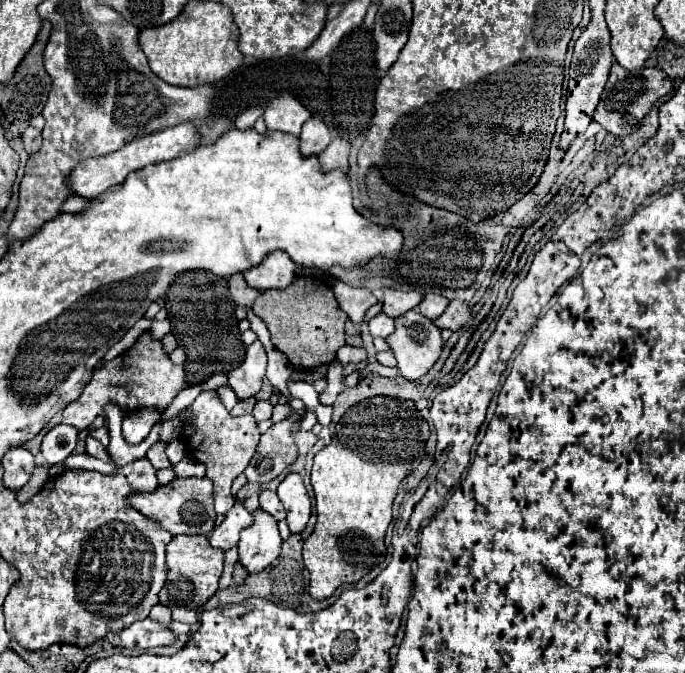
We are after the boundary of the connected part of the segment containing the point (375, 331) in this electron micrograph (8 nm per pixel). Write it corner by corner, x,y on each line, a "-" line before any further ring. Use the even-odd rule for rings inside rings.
379,313
379,315
375,315
369,323
367,323
367,327
369,327
369,333
371,333
371,337
387,337
387,335
391,335
393,333
393,321
395,319
391,319
391,317
387,317
387,315
383,315
383,313

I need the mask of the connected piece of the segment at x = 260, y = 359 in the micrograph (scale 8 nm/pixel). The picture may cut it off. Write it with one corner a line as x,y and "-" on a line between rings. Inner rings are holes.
255,341
247,347
245,361
229,373
229,387
237,393
239,399
253,397
261,389
261,381
267,369
267,353
261,341

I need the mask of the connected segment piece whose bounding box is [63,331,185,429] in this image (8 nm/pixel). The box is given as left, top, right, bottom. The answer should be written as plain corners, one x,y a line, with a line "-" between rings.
147,331
137,339
137,343
125,353
117,355
111,361
105,361
95,369
93,379
83,389
81,397
69,403
63,411
63,423
73,425
77,429
85,429
93,423
95,417
105,417
105,405
117,403
123,413
131,413
137,409
153,409
163,411
173,397
185,387
185,371
179,365
173,365
169,353
165,353
163,343
153,339

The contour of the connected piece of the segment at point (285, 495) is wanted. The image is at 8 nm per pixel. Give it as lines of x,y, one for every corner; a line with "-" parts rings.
295,471
287,473
285,479
277,487
277,495
285,505
287,523
289,523
291,533
301,533
311,515
311,499
307,495
301,475

